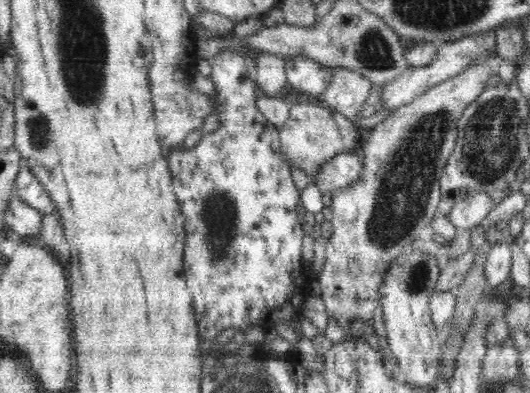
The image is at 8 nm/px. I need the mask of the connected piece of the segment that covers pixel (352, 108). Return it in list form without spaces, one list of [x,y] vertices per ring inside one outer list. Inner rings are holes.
[[[339,66],[328,68],[332,70],[332,81],[317,101],[356,124],[360,119],[360,111],[372,91],[373,83],[357,71]]]

